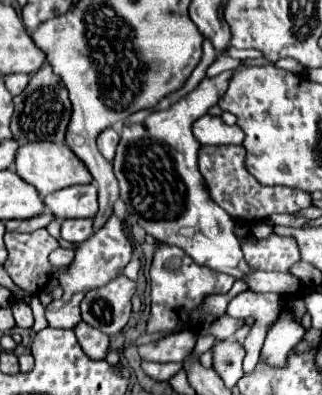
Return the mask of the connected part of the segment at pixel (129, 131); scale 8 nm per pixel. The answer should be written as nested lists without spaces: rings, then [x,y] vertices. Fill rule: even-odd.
[[[224,71],[216,77],[204,77],[192,93],[176,101],[170,109],[152,113],[138,125],[126,125],[112,165],[120,183],[120,199],[148,235],[160,243],[182,247],[198,265],[246,279],[254,269],[244,261],[232,217],[208,197],[208,189],[198,171],[200,143],[192,135],[192,123],[218,103],[228,89],[232,73]]]

